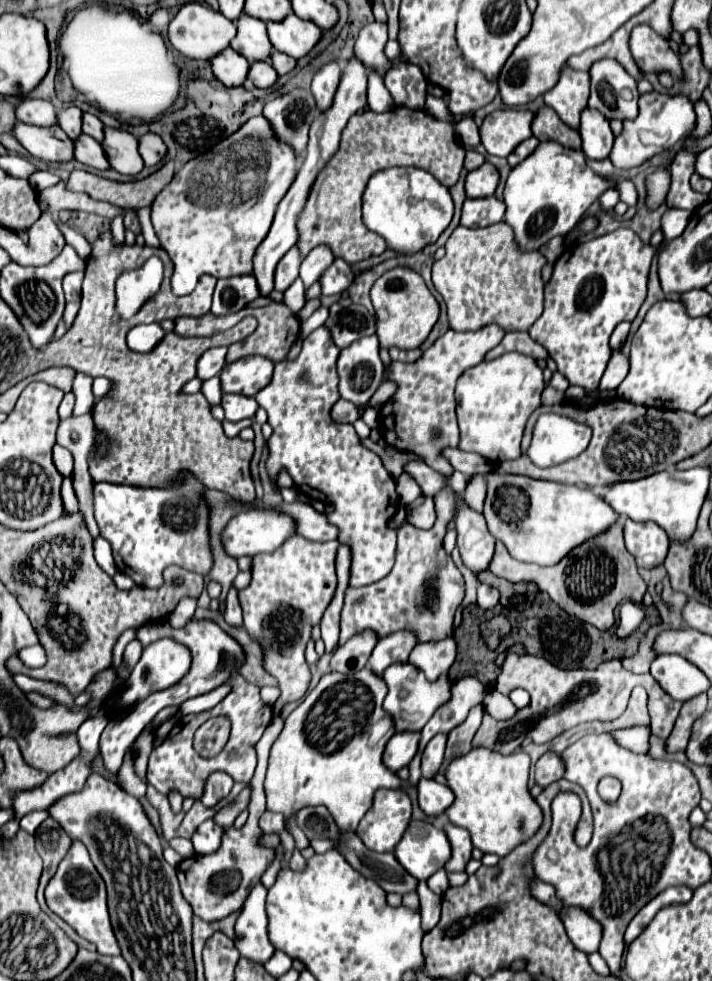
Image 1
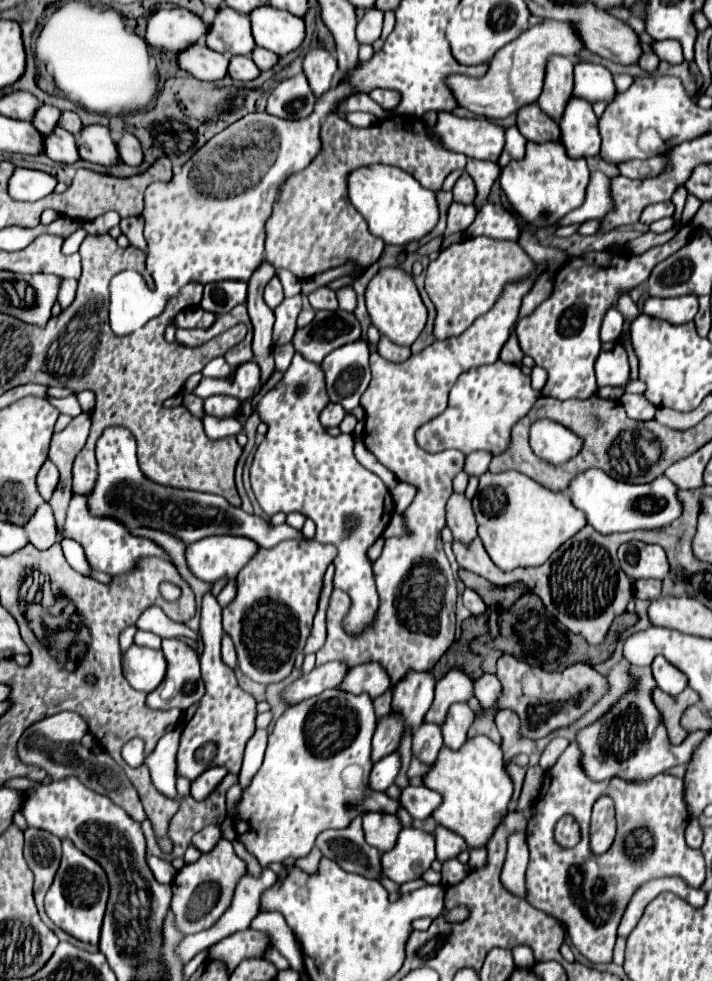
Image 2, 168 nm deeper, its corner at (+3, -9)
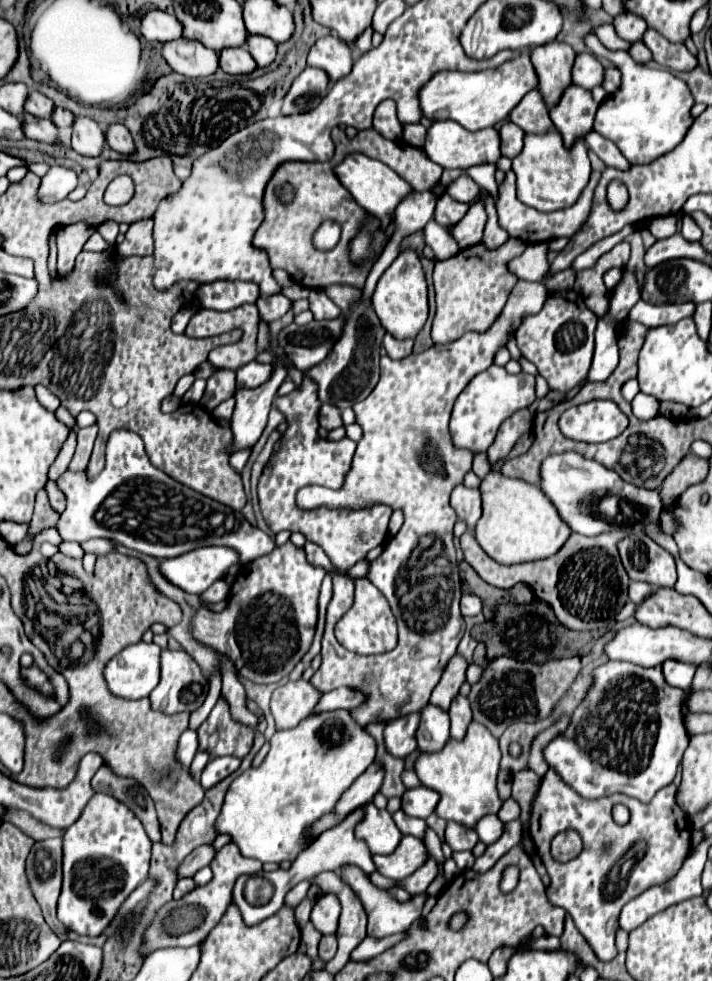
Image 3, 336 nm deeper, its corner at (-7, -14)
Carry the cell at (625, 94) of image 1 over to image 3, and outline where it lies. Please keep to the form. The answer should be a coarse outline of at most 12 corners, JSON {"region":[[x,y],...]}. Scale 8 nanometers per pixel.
{"region":[[578,54],[572,80],[580,88],[602,86],[604,68],[596,56]]}

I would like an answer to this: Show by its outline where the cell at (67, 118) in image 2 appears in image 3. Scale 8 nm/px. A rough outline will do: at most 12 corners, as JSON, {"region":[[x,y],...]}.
{"region":[[54,108],[52,120],[58,128],[72,128],[76,116]]}

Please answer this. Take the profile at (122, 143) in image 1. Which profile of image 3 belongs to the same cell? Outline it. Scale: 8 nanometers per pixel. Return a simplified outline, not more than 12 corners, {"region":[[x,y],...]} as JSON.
{"region":[[76,118],[72,148],[82,156],[100,156],[104,130],[90,118]]}

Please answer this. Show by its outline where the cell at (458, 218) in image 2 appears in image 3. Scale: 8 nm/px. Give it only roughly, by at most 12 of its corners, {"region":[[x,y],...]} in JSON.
{"region":[[442,194],[436,204],[434,220],[452,228],[466,216],[468,204]]}

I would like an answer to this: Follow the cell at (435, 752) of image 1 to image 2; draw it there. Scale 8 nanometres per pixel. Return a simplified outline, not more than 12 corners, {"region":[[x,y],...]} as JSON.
{"region":[[436,723],[412,731],[412,753],[426,765],[442,749]]}

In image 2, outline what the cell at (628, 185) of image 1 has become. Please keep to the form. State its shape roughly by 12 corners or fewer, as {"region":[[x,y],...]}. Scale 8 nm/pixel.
{"region":[[590,173],[584,203],[556,227],[600,219],[610,209],[608,177]]}

